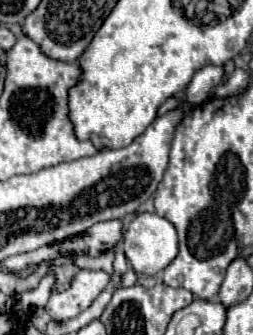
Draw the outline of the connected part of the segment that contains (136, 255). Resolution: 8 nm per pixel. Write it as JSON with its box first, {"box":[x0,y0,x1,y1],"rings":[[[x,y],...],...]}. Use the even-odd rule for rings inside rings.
{"box":[123,212,177,276],"rings":[[[143,212],[139,216],[135,216],[131,220],[131,224],[127,226],[127,232],[123,234],[123,248],[125,248],[125,256],[131,262],[133,270],[139,276],[153,276],[157,272],[161,272],[165,266],[171,264],[171,260],[177,256],[177,232],[175,226],[161,218],[159,214],[149,214]]]}

